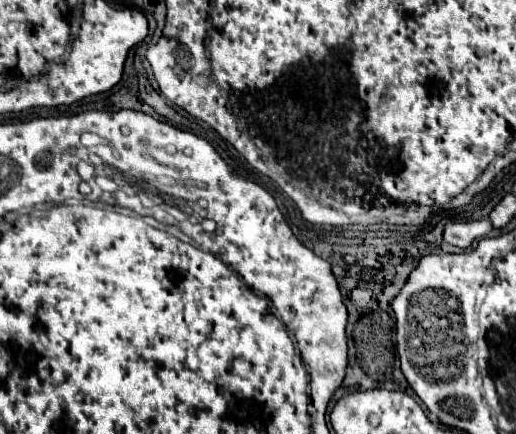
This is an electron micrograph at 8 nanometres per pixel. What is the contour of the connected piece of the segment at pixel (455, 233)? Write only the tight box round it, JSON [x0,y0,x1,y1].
[445,218,493,248]

